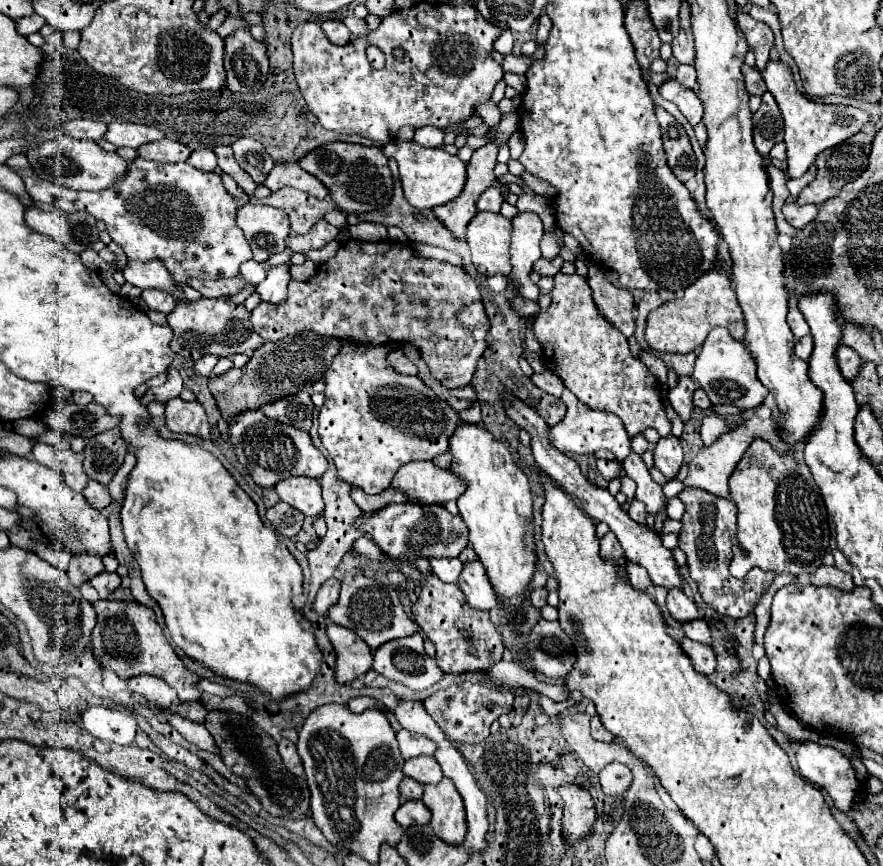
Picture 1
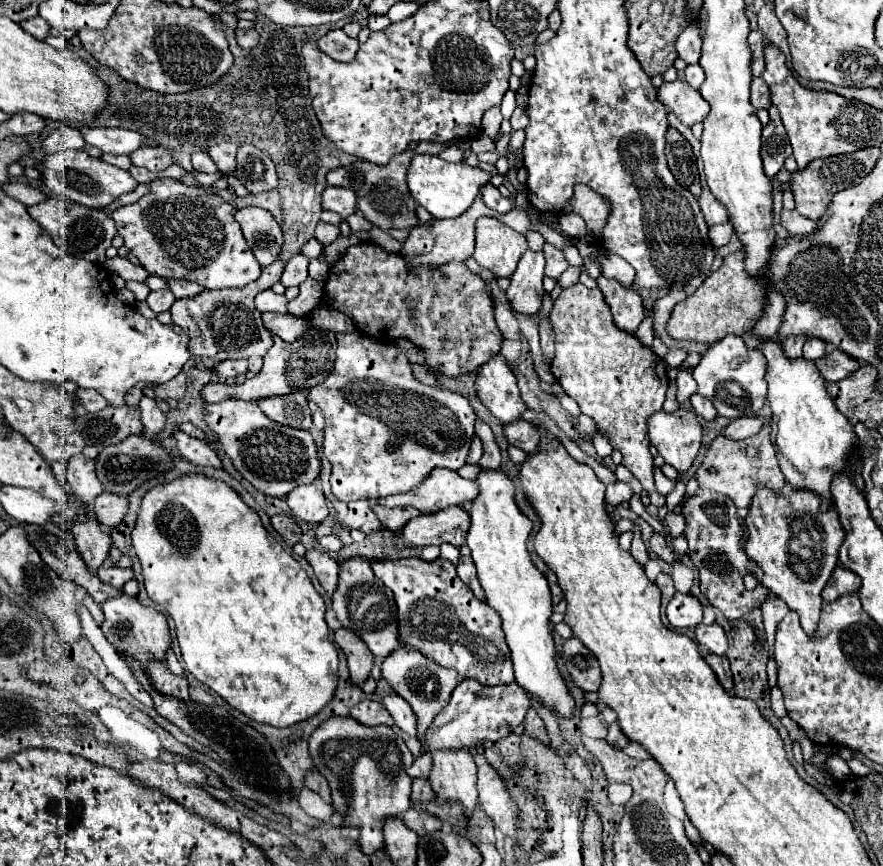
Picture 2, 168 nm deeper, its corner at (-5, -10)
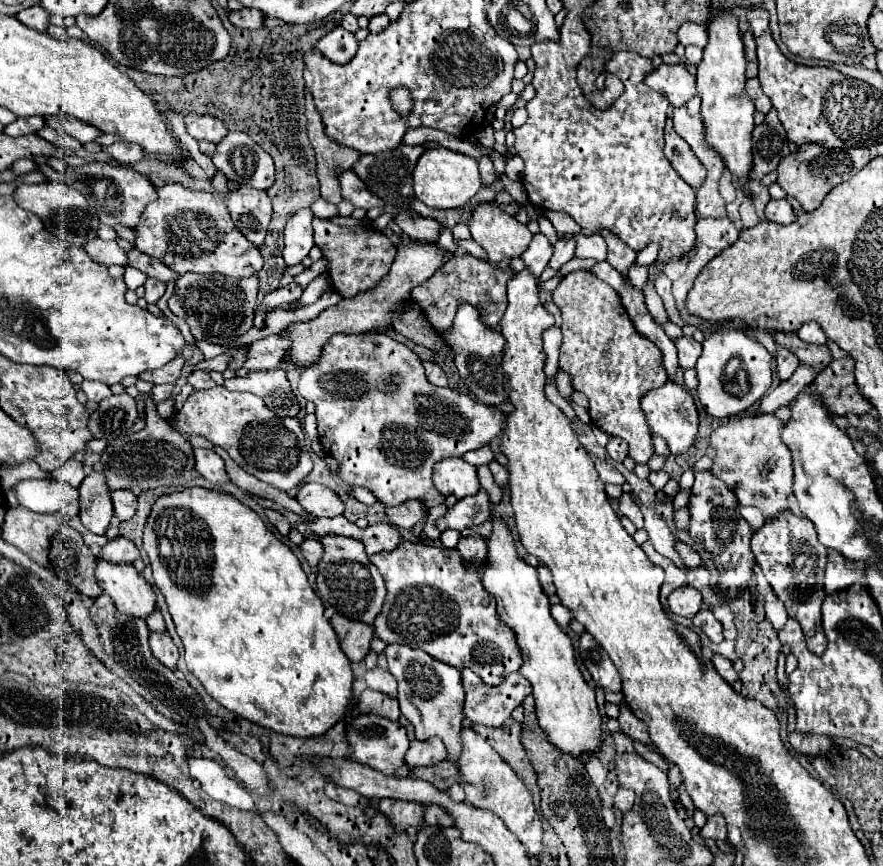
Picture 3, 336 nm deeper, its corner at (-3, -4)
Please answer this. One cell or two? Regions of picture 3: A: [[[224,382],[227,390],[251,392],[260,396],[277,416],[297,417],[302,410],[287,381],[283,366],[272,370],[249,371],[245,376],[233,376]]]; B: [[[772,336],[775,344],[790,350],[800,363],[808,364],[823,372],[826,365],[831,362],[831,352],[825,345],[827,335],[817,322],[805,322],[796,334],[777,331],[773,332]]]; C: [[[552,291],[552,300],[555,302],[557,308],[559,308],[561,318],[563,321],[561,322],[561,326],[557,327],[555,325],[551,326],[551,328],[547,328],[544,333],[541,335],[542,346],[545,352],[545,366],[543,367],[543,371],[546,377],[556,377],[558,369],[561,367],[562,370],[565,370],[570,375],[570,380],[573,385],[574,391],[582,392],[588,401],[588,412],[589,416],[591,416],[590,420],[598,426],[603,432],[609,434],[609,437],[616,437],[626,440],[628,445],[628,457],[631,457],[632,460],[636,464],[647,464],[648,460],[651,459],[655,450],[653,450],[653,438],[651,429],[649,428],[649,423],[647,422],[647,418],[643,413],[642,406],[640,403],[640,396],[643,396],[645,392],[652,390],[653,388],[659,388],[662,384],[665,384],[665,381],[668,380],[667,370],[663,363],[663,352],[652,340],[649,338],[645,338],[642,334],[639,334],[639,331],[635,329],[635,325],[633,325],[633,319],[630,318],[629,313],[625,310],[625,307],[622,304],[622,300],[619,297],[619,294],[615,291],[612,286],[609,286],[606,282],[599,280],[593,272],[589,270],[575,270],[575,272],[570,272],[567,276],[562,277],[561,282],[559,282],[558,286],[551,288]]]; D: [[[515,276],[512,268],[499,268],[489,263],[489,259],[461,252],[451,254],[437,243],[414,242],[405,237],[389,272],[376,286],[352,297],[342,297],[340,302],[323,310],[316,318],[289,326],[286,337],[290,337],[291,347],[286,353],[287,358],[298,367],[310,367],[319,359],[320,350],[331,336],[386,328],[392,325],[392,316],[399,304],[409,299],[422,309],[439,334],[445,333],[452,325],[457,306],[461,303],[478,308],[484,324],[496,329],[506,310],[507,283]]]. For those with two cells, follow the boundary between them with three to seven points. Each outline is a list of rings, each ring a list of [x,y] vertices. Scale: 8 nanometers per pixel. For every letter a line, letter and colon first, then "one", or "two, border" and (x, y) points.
A: one
B: two, border (796, 335), (808, 343), (824, 345)
C: two, border (560, 327), (562, 342), (559, 346), (560, 350), (557, 361), (559, 367)
D: two, border (452, 256), (433, 275), (418, 285), (409, 294), (410, 298)

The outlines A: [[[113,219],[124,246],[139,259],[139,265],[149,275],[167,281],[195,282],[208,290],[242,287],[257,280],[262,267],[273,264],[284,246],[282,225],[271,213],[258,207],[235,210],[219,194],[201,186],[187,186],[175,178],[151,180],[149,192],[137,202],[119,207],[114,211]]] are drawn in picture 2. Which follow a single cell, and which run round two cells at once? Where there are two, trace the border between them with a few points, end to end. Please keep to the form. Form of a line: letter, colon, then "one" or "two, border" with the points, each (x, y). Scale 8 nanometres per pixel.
A: two, border (235, 210), (233, 212), (234, 220), (239, 225), (254, 260), (261, 267)

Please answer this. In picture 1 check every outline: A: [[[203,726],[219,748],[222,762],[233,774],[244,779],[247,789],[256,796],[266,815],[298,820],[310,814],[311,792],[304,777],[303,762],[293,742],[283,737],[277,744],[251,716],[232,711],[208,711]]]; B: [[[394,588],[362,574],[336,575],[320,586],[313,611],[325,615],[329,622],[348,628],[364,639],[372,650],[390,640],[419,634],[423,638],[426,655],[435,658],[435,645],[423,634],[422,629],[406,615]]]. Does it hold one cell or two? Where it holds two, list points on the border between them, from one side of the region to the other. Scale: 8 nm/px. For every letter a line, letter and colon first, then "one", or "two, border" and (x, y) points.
A: two, border (277, 744), (277, 751), (283, 764), (294, 774), (303, 776)
B: two, border (341, 578), (337, 599), (327, 610), (326, 615)

